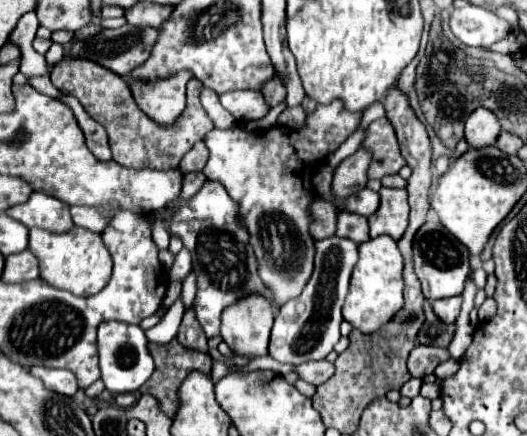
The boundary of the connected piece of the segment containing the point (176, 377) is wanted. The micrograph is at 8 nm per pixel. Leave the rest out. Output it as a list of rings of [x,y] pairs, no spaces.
[[[177,339],[169,341],[167,345],[149,343],[149,351],[155,359],[155,373],[153,373],[153,377],[149,377],[145,387],[141,387],[141,391],[153,393],[159,399],[161,409],[169,417],[175,417],[177,405],[179,405],[177,389],[183,383],[183,379],[187,377],[187,373],[193,369],[211,373],[213,361],[209,355],[205,355],[201,351],[181,347],[181,343],[177,343]]]

